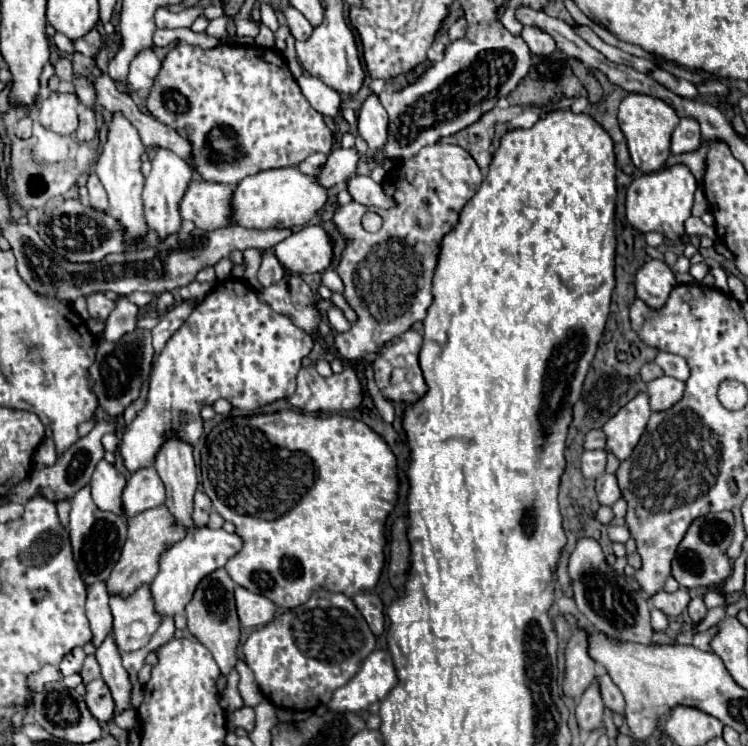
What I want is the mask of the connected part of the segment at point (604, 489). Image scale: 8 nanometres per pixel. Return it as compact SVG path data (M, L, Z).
M601 474L595 480L595 490L597 490L599 502L605 506L613 506L621 498L621 490L617 486L615 474Z

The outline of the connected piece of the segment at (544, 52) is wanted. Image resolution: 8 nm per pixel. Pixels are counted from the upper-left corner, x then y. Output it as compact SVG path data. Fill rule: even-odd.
M525 26L521 32L521 38L525 40L531 54L535 54L535 56L549 56L555 52L555 40L549 34L541 32L539 28Z

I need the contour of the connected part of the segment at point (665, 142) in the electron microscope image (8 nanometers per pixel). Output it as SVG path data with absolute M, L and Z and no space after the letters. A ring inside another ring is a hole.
M627 94L621 100L619 126L627 138L631 160L641 172L655 172L665 166L665 162L671 154L669 152L671 134L677 124L679 124L679 116L675 114L675 110L659 98L653 98L647 94Z

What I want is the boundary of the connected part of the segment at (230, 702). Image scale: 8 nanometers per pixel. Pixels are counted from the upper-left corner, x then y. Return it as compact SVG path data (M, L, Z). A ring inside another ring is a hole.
M231 670L229 676L227 676L227 688L225 688L225 692L221 694L221 706L225 708L227 714L243 708L243 698L239 696L237 682L239 682L239 674L237 674L237 670Z

